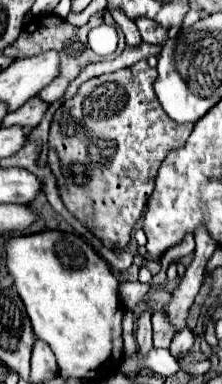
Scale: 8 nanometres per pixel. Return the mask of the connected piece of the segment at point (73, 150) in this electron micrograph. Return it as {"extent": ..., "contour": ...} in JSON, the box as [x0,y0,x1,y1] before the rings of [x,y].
{"extent":[49,62,193,250],"contour":[[[145,62],[135,64],[135,80],[131,68],[117,70],[113,74],[103,74],[81,84],[71,100],[61,106],[61,116],[53,116],[49,130],[49,168],[57,176],[57,188],[65,208],[87,226],[87,230],[111,250],[121,250],[129,244],[135,222],[139,220],[147,198],[155,188],[155,178],[161,162],[173,148],[181,148],[193,124],[177,124],[165,116],[157,94],[153,92],[153,80],[157,72]]]}

